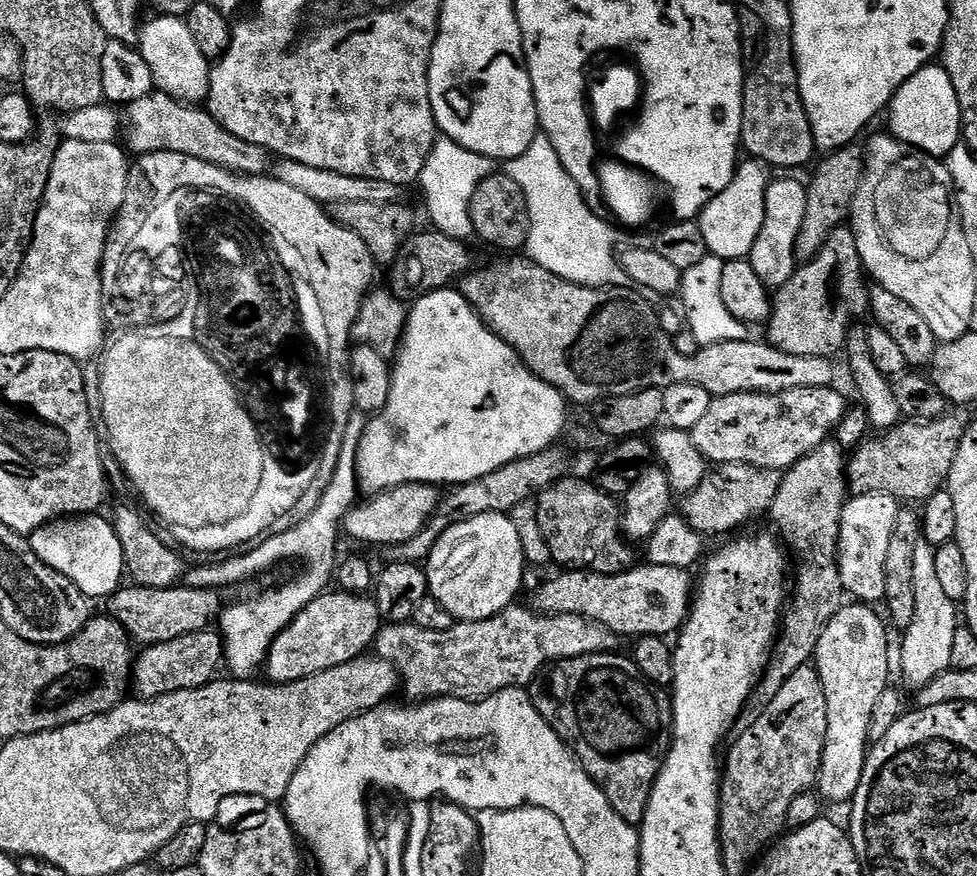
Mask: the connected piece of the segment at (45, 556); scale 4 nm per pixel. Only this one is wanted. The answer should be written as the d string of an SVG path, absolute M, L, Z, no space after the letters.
M89 514L79 518L57 518L42 525L30 537L34 554L38 554L46 566L58 570L58 574L70 578L70 582L74 582L74 586L89 598L111 596L121 587L120 579L126 576L122 542L118 542L115 527L102 517Z

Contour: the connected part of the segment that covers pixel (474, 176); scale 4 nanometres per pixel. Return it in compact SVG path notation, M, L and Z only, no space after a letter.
M439 137L419 179L433 229L455 240L469 241L475 235L470 220L470 199L474 190L495 170L495 161L488 156L474 154L448 137Z

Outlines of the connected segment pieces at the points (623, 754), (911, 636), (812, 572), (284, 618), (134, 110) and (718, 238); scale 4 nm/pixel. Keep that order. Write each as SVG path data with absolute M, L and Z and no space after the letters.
M599 652L559 661L547 669L548 681L534 703L538 714L572 749L586 774L606 794L610 806L627 824L639 826L644 821L646 806L654 782L672 744L672 701L665 689L657 688L638 670L635 660L627 655Z
M921 539L914 549L914 622L903 629L904 641L900 644L900 672L912 690L924 688L938 674L952 667L951 654L958 627L958 604L957 601L946 598L934 566L935 557L936 549L930 546L930 542Z
M835 442L818 446L780 477L778 494L772 503L770 517L776 523L775 531L782 537L783 543L800 555L804 565L797 576L795 573L790 603L782 617L780 635L776 647L772 649L768 669L757 679L752 699L738 717L741 725L753 724L762 715L766 706L774 702L778 690L782 690L786 678L794 674L794 670L809 667L816 654L818 638L822 638L830 618L834 618L834 614L838 614L838 610L846 603L840 573L840 523L844 506L849 499L846 452Z
M353 411L350 422L346 422L346 434L342 438L342 454L338 454L338 466L334 478L330 478L330 486L326 486L326 494L322 494L322 502L306 518L306 522L298 522L294 530L286 530L261 539L245 556L233 555L224 558L221 564L212 564L209 568L196 568L187 573L186 584L189 588L224 589L226 584L236 584L239 580L248 580L283 560L301 560L304 573L293 578L289 584L260 596L257 600L248 600L245 604L236 604L233 608L225 607L218 617L218 631L224 646L223 663L236 678L252 678L255 672L265 667L268 651L276 635L298 615L303 608L310 606L314 598L318 598L329 587L330 577L337 567L336 539L342 536L344 516L358 503L360 483L356 477L358 466L358 448L362 442L364 428L369 417L365 413Z
M153 90L146 98L138 98L138 102L127 105L122 132L125 137L128 135L127 147L132 147L136 154L186 154L224 168L227 172L235 172L238 176L262 176L269 171L270 154L262 146L254 146L254 142L246 142L230 134L230 130L223 128L203 107L183 104L181 100L159 90Z
M746 158L737 165L734 178L727 184L726 190L713 195L705 203L697 217L697 224L711 255L722 261L747 259L757 241L758 231L765 221L765 190L770 180L766 178L767 169L763 163Z

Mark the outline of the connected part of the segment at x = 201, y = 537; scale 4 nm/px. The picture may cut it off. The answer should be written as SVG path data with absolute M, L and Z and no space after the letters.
M139 328L138 330L134 330L133 333L129 333L127 335L123 335L121 339L111 347L110 349L103 349L102 359L104 361L100 364L100 408L98 404L98 412L104 415L104 428L108 431L108 440L112 443L112 450L110 450L111 455L116 457L120 462L124 461L124 465L127 468L128 480L131 484L131 487L136 490L137 494L144 499L144 504L149 508L150 511L153 512L156 516L161 516L162 519L165 520L168 524L173 524L176 528L181 528L182 531L188 532L188 540L192 543L192 548L196 552L224 552L220 554L228 554L233 550L231 548L236 548L239 544L248 544L251 545L253 542L259 541L261 537L265 535L271 529L273 522L278 518L282 518L282 514L286 514L286 510L290 510L296 505L298 502L298 498L302 498L302 494L305 490L310 486L310 482L314 482L314 471L305 470L300 476L284 476L284 472L280 472L280 468L276 468L276 464L272 464L272 460L268 460L268 456L264 456L263 450L260 448L260 444L256 444L256 436L258 434L258 430L256 429L256 421L254 419L253 413L250 411L247 412L244 409L244 404L240 401L240 396L236 393L237 385L233 383L233 381L228 380L224 375L221 375L221 371L214 364L214 362L210 361L206 358L206 354L204 353L204 349L201 348L197 344L184 344L183 347L179 347L176 345L176 341L168 341L165 336L152 334L151 330L148 328Z

